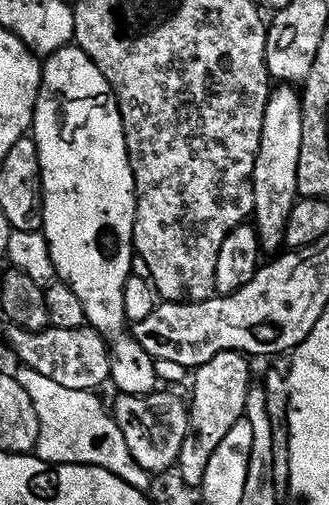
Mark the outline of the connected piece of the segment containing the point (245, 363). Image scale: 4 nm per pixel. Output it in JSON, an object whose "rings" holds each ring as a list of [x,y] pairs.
{"rings":[[[222,352],[213,358],[213,362],[205,362],[205,366],[194,369],[195,385],[191,388],[191,400],[189,396],[191,429],[187,432],[185,446],[181,446],[177,465],[192,489],[202,489],[205,470],[217,446],[221,446],[225,434],[229,434],[229,430],[233,430],[233,426],[246,417],[247,399],[253,387],[251,364],[252,361],[241,352]]]}

